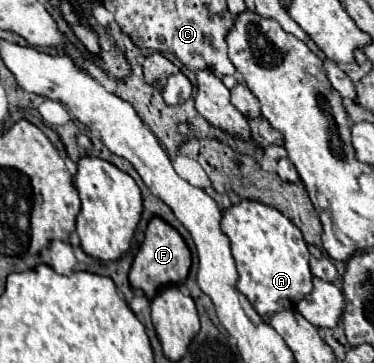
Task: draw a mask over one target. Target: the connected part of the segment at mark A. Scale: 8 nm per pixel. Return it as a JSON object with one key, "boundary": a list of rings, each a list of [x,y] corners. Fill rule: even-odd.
{"boundary":[[[243,199],[223,211],[221,229],[231,241],[231,253],[239,273],[237,287],[265,321],[281,309],[295,309],[311,293],[313,275],[309,271],[307,243],[283,213],[265,203]]]}

